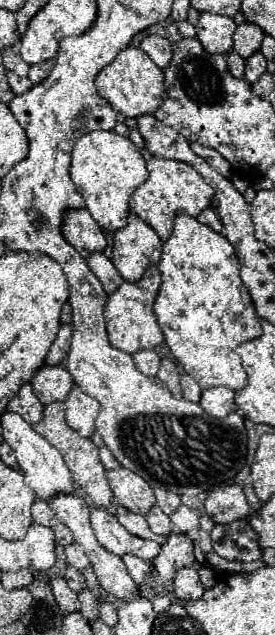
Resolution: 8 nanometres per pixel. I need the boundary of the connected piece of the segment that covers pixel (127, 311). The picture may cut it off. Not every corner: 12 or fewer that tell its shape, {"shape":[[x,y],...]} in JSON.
{"shape":[[160,269],[124,281],[106,301],[110,343],[126,353],[164,341],[152,303]]}

